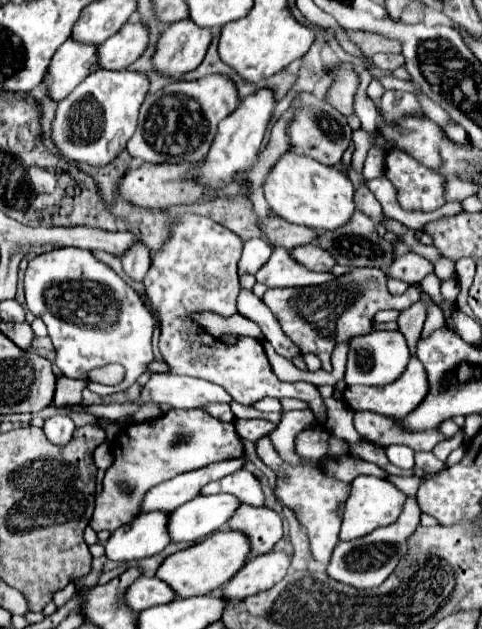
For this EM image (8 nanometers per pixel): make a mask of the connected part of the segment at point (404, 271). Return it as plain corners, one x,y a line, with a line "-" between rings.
409,252
405,256
399,256
399,260
395,260
389,266
387,276
395,280
403,280
405,284
417,284
431,272
433,272
433,264
427,258
415,252

